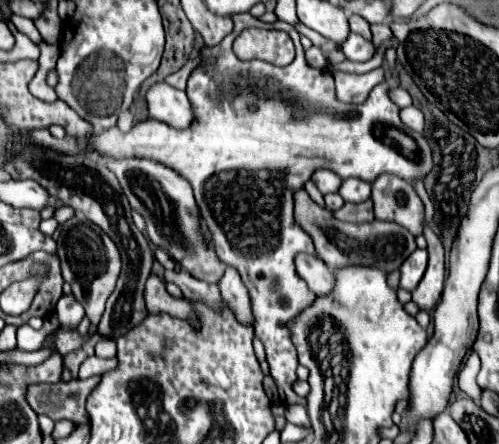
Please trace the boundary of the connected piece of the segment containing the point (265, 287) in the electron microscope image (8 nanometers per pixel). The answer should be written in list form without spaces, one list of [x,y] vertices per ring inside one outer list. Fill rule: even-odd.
[[[282,21],[268,27],[286,29],[286,33],[292,37],[296,45],[296,59],[286,67],[276,67],[264,61],[240,61],[232,53],[232,45],[226,41],[220,43],[218,47],[204,47],[202,53],[210,61],[214,59],[216,63],[214,65],[204,63],[196,67],[188,79],[186,93],[194,107],[196,119],[184,131],[176,131],[168,127],[166,123],[160,123],[154,119],[146,119],[134,125],[128,133],[122,133],[118,127],[102,131],[94,135],[88,141],[88,145],[76,143],[72,137],[64,137],[62,141],[58,141],[46,129],[20,131],[20,135],[24,139],[32,139],[44,147],[50,147],[62,153],[80,153],[86,147],[90,147],[104,157],[148,157],[176,169],[194,189],[200,215],[204,217],[204,221],[208,223],[212,231],[212,241],[214,241],[220,261],[234,265],[238,269],[250,293],[254,331],[256,331],[256,337],[260,337],[260,341],[264,343],[266,361],[270,365],[270,375],[274,377],[278,385],[280,401],[286,407],[292,407],[292,405],[308,407],[308,401],[304,397],[298,397],[292,389],[296,381],[298,357],[290,341],[290,331],[284,325],[314,301],[314,295],[310,293],[308,285],[304,285],[304,279],[300,279],[294,269],[294,255],[298,251],[314,253],[314,245],[312,245],[310,235],[294,223],[292,195],[294,191],[302,189],[304,183],[318,169],[330,169],[338,173],[342,179],[358,177],[372,183],[376,177],[390,173],[390,175],[398,175],[404,181],[414,183],[418,179],[428,177],[428,173],[432,171],[432,153],[424,135],[414,133],[408,125],[402,123],[400,107],[396,107],[396,103],[390,101],[388,97],[390,87],[386,81],[376,85],[370,91],[370,97],[362,105],[344,105],[334,95],[332,75],[326,69],[314,69],[306,63],[298,31],[292,25],[282,23]],[[250,103],[256,103],[258,107],[256,113],[248,111]]]

